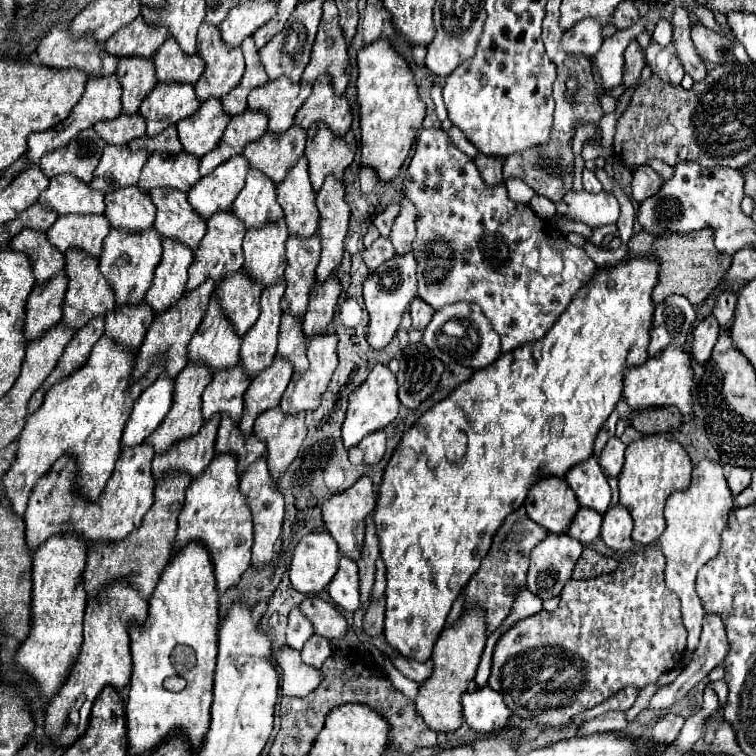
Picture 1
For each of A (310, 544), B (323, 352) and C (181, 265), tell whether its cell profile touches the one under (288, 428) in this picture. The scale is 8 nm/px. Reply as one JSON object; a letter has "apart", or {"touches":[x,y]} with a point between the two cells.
{"A":"apart","B":{"touches":[292,415]},"C":"apart"}

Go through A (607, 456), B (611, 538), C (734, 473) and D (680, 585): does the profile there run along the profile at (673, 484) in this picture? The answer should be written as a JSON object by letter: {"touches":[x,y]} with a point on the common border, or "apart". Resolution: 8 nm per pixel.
{"A":{"touches":[623,462]},"B":{"touches":[631,521]},"C":"apart","D":{"touches":[668,497]}}

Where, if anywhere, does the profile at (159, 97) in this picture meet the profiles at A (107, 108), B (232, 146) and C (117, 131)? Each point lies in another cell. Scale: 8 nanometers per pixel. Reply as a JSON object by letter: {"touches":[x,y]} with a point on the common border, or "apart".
{"A":"apart","B":"apart","C":{"touches":[144,121]}}

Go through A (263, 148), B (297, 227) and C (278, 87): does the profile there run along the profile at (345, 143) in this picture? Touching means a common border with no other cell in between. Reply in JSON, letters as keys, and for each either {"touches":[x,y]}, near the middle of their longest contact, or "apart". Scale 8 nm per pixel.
{"A":{"touches":[305,144]},"B":{"touches":[308,175]},"C":"apart"}

